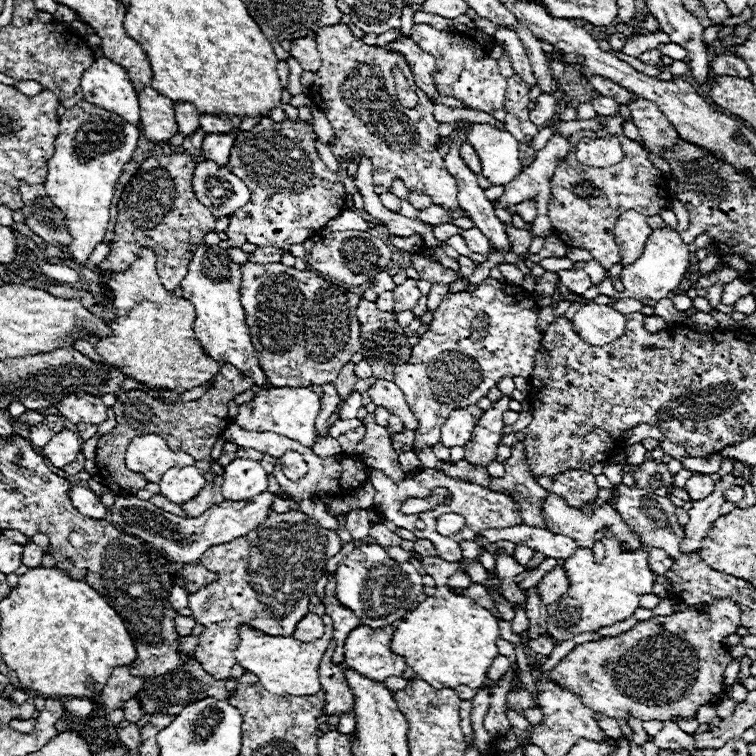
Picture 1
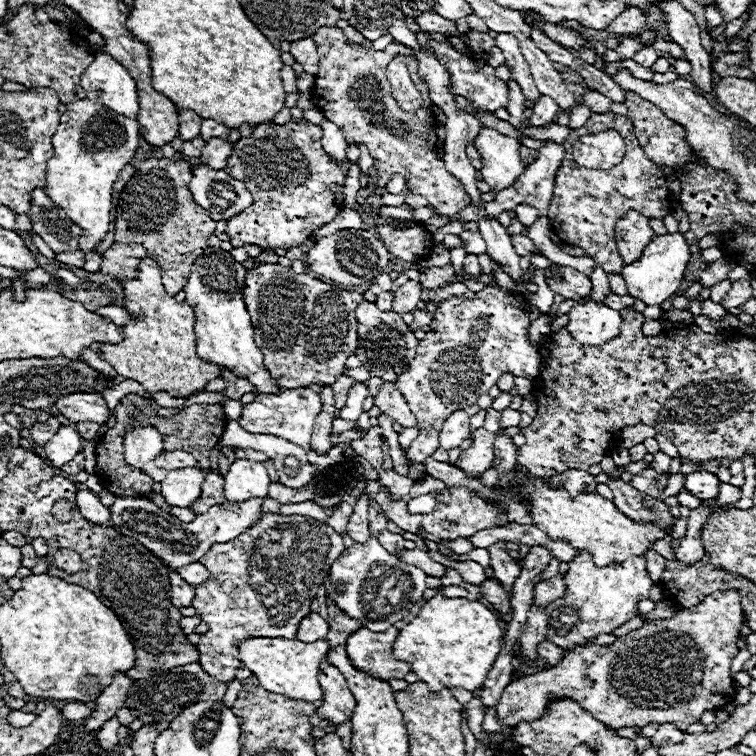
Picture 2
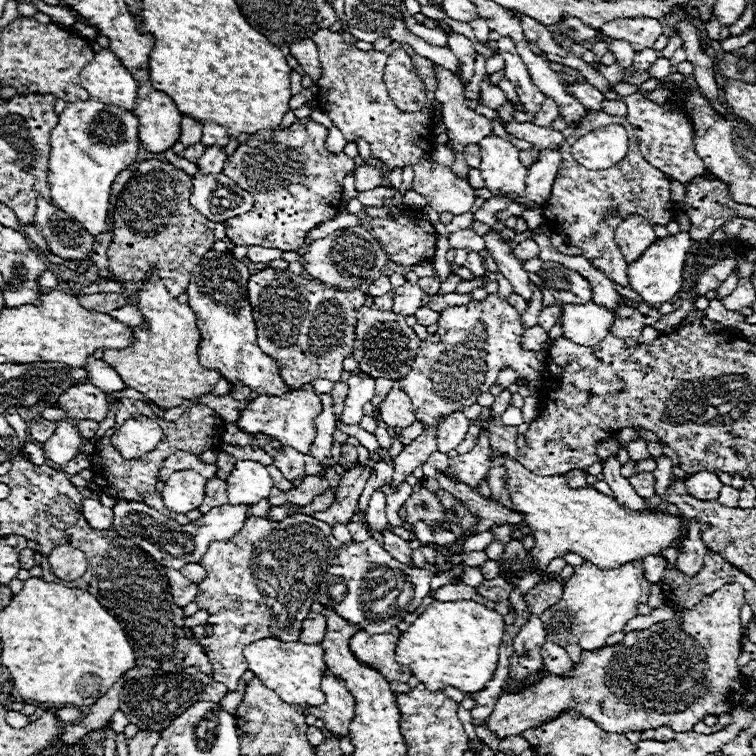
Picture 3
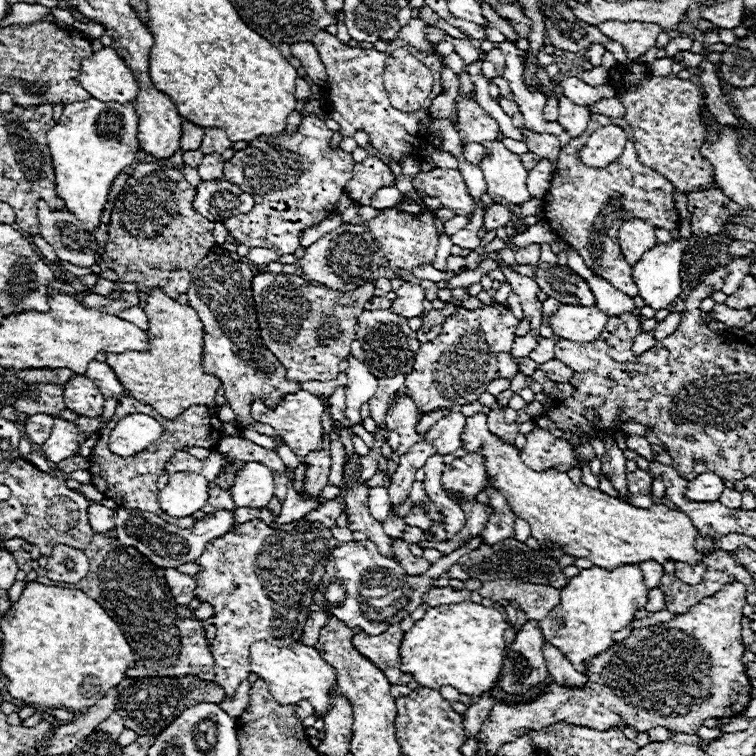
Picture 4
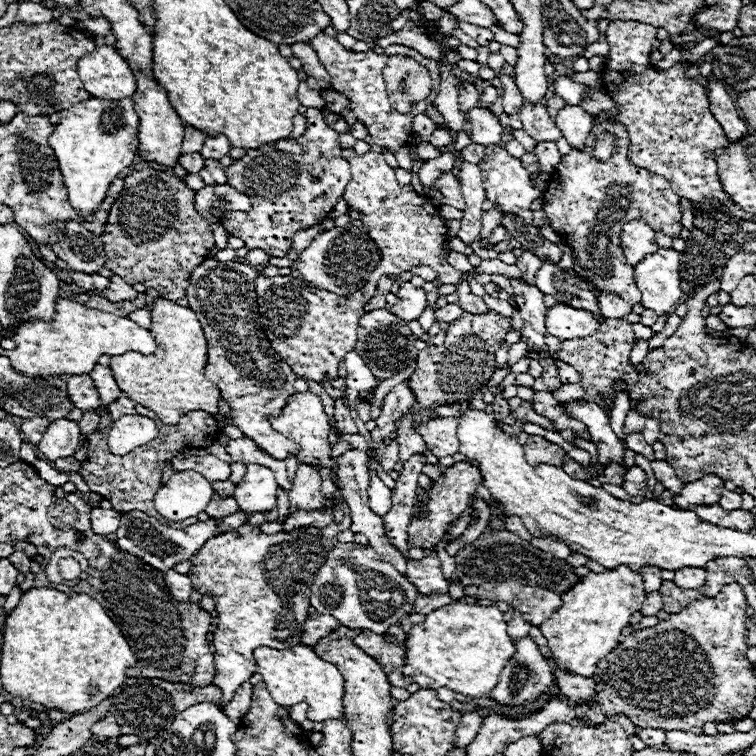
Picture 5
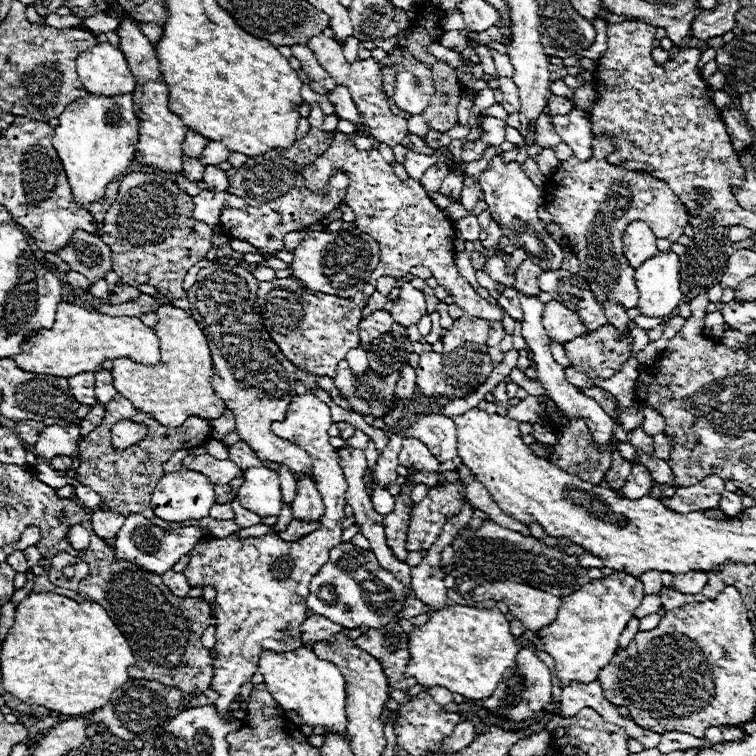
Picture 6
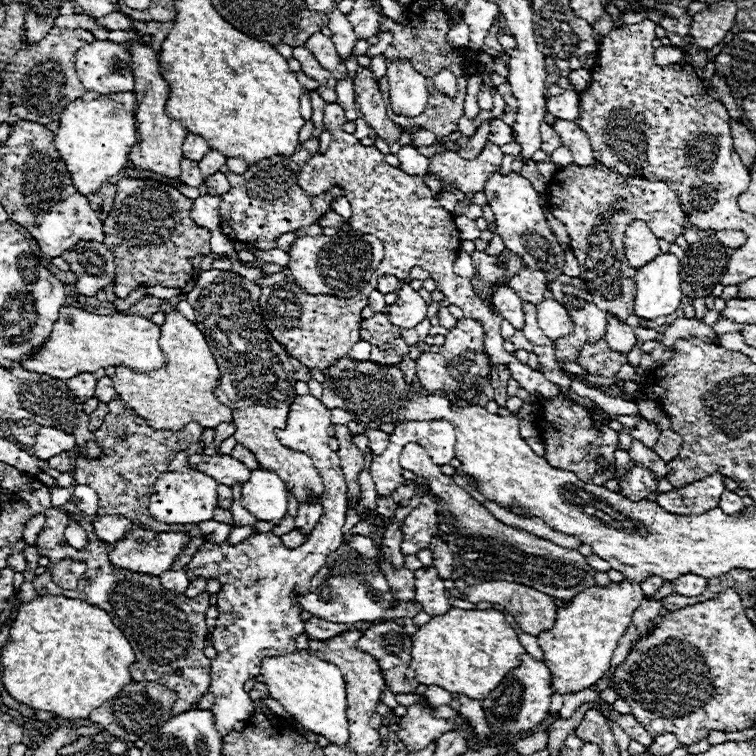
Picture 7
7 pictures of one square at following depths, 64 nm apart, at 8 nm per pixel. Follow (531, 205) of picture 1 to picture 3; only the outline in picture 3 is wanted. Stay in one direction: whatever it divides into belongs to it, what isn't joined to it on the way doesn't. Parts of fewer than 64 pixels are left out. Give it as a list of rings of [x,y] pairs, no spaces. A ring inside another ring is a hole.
[[[526,208],[524,212],[522,212],[522,218],[526,220],[526,224],[528,224],[528,228],[532,230],[532,228],[536,228],[540,222],[542,222],[542,210],[540,208]]]

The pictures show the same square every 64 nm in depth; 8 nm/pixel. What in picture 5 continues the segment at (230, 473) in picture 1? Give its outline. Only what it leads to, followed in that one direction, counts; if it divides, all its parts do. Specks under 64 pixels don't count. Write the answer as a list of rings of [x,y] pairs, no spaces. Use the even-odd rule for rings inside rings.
[[[248,464],[244,478],[236,484],[234,498],[240,510],[268,512],[276,506],[276,478],[270,468],[260,464]]]

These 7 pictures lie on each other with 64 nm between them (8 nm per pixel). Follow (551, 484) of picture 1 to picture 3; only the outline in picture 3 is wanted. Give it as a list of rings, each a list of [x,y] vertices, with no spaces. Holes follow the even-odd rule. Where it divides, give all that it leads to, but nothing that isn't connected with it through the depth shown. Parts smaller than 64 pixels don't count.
[[[570,470],[564,474],[564,478],[568,480],[568,486],[572,486],[572,488],[580,488],[580,486],[588,488],[588,482],[586,482],[586,476],[583,470]]]

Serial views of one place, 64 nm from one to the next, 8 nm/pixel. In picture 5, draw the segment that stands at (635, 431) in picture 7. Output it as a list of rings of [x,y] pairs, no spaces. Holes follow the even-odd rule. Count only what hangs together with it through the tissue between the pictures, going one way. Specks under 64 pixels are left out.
[[[628,434],[626,440],[624,440],[624,444],[626,444],[626,448],[630,448],[632,452],[646,456],[650,462],[654,460],[654,450],[652,450],[652,446],[644,440],[642,434]]]

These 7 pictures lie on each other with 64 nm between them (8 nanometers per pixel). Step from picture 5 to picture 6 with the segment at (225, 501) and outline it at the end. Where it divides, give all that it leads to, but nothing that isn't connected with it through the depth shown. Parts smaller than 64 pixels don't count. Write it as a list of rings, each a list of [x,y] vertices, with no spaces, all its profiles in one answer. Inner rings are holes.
[[[212,504],[212,508],[210,508],[210,512],[208,512],[212,518],[216,518],[216,520],[230,520],[230,518],[234,518],[234,510],[232,510],[232,504]]]

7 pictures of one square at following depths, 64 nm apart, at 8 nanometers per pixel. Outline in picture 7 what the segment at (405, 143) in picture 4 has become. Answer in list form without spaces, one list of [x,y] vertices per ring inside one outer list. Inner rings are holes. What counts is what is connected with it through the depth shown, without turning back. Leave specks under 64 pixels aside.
[[[318,32],[318,34],[312,34],[304,46],[316,56],[316,60],[320,60],[320,64],[322,64],[328,72],[332,72],[332,76],[334,76],[336,80],[346,78],[346,74],[348,74],[346,64],[344,64],[342,58],[338,56],[338,52],[336,52],[336,48],[334,48],[334,42],[332,42],[328,36],[324,36],[324,34],[320,34],[320,32]],[[370,66],[356,68],[354,96],[356,96],[358,110],[366,116],[366,122],[374,130],[374,134],[388,144],[398,142],[404,128],[388,118],[386,100],[382,98],[382,92],[378,88],[378,80],[374,78],[374,72],[370,70]]]

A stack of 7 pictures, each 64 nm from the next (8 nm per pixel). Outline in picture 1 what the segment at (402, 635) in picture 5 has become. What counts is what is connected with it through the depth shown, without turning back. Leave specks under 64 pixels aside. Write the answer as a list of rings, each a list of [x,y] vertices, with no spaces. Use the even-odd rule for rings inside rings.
[[[366,624],[354,628],[344,644],[346,664],[376,682],[384,682],[388,676],[402,676],[408,668],[404,656],[390,650],[392,626],[368,628]]]

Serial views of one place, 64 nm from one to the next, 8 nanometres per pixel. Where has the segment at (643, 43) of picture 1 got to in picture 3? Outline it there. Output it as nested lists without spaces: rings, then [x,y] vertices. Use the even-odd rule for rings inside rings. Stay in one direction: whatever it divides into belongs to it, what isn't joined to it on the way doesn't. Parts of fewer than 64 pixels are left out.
[[[604,40],[604,42],[608,42],[608,50],[610,52],[614,52],[616,54],[616,62],[622,66],[622,68],[626,68],[626,66],[632,66],[632,58],[634,58],[634,48],[626,42],[626,40]]]

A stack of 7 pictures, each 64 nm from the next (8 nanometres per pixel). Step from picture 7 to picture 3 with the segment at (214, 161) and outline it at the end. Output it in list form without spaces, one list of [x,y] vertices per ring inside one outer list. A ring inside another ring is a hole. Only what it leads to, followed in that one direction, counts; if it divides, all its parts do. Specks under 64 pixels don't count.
[[[204,122],[204,128],[202,128],[202,144],[204,146],[212,146],[212,144],[226,146],[228,140],[230,140],[228,132],[222,126],[212,124],[212,122]]]

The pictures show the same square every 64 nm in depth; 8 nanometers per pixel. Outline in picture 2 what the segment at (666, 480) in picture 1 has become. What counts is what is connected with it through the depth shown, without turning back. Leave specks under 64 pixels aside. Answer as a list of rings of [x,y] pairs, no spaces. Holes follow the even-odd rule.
[[[648,466],[648,468],[644,468],[640,474],[634,474],[630,484],[632,484],[634,488],[638,488],[640,492],[646,492],[648,496],[656,496],[656,498],[658,498],[658,496],[662,494],[662,488],[664,488],[664,486],[662,486],[662,482],[664,482],[662,478],[664,478],[662,474],[658,474],[654,468]]]

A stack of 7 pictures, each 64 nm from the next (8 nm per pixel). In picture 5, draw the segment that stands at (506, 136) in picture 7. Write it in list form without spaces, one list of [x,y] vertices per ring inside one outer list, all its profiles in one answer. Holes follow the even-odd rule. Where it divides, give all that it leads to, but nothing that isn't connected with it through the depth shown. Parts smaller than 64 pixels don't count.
[[[472,108],[466,114],[466,122],[472,124],[470,140],[472,142],[488,142],[498,144],[502,140],[502,126],[494,114],[490,114],[486,108]]]

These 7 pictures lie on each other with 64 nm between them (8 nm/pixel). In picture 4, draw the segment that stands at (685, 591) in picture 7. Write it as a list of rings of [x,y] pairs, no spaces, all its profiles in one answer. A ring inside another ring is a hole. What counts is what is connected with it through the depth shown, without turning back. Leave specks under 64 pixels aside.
[[[678,562],[676,564],[676,576],[684,582],[684,584],[698,584],[702,580],[702,574],[706,570],[704,562],[698,564],[686,564],[686,562]]]

